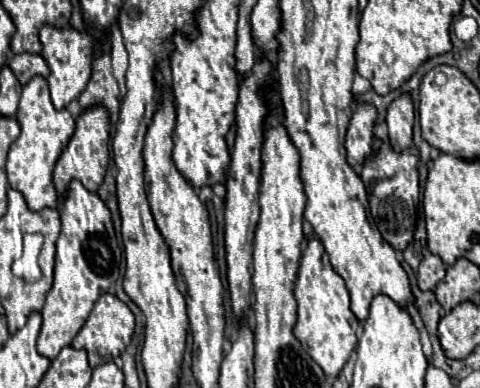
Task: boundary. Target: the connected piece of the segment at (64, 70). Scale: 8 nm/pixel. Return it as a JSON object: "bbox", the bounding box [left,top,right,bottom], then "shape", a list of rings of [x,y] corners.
{"bbox":[39,27,95,111],"shape":[[[41,27],[39,39],[43,45],[41,57],[47,61],[47,65],[51,69],[47,83],[51,89],[53,105],[59,111],[67,109],[67,105],[83,93],[83,89],[91,77],[91,63],[93,63],[93,55],[95,55],[93,39],[87,33],[81,33],[75,29],[55,29],[55,27]]]}

